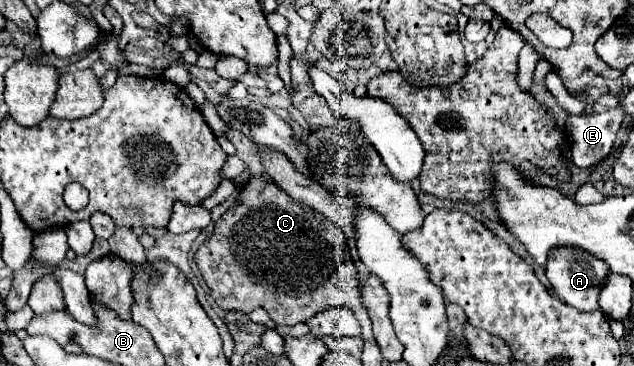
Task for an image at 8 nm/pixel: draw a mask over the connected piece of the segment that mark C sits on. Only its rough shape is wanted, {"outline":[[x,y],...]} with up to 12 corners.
{"outline":[[251,177],[195,263],[225,311],[343,305],[373,339],[337,225]]}

